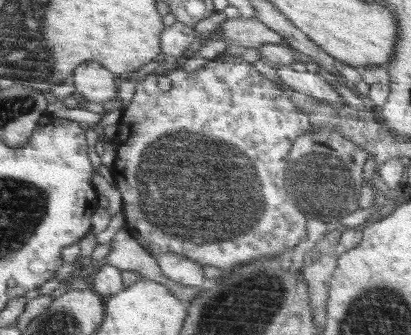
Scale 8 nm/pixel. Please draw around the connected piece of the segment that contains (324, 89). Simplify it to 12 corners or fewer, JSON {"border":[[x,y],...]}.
{"border":[[276,65],[278,80],[296,91],[347,105],[316,69]]}

